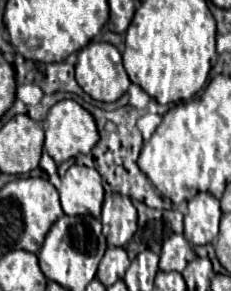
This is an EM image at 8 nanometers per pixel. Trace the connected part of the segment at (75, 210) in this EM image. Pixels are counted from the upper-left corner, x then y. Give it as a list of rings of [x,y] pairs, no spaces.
[[[74,163],[62,177],[60,203],[66,215],[94,215],[100,217],[104,189],[102,177],[96,169]]]

